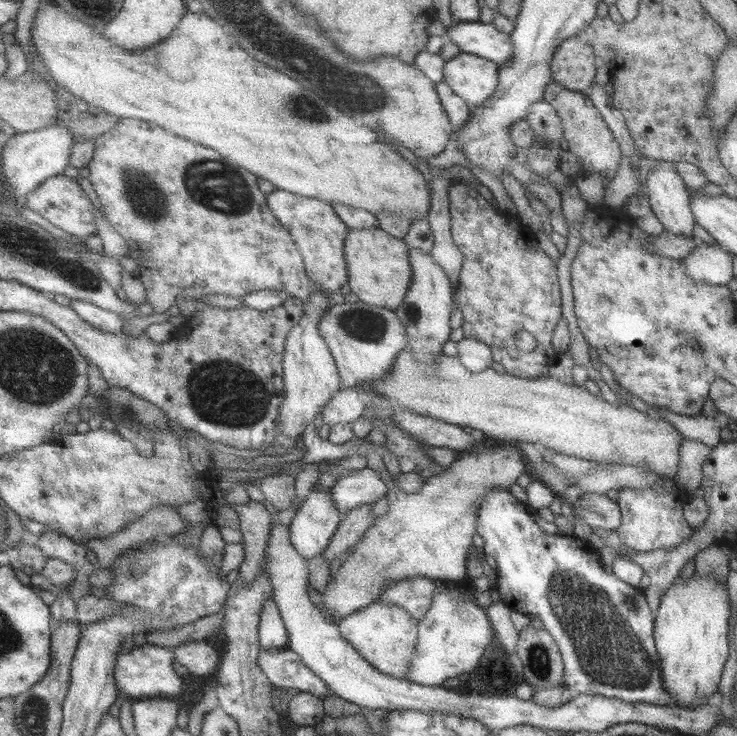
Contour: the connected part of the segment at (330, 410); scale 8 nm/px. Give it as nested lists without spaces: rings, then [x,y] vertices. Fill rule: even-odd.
[[[350,387],[336,394],[324,411],[324,421],[330,426],[348,424],[364,417],[368,406],[362,400],[358,387]]]

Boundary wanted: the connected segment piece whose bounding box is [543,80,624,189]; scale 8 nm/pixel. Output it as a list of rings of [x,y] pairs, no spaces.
[[[552,81],[544,91],[543,100],[549,102],[563,121],[563,138],[565,148],[579,158],[583,170],[575,178],[588,174],[599,174],[602,186],[606,189],[610,181],[616,176],[624,157],[619,142],[614,138],[598,109],[594,106],[588,92],[578,92],[564,88],[556,81]]]

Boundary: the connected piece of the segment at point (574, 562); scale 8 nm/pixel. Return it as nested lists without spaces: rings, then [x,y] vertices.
[[[506,486],[489,490],[489,493],[485,494],[483,504],[481,504],[478,509],[478,515],[479,520],[477,521],[477,525],[479,526],[479,535],[484,541],[483,550],[486,555],[494,557],[497,562],[496,588],[500,600],[509,605],[512,611],[522,612],[522,614],[530,618],[536,616],[536,618],[542,621],[542,624],[544,624],[543,628],[554,637],[561,652],[564,667],[564,685],[566,687],[570,687],[575,694],[600,694],[608,698],[619,698],[624,702],[638,701],[648,704],[654,703],[675,706],[677,698],[672,698],[662,684],[660,657],[657,653],[653,635],[655,616],[649,609],[648,601],[641,588],[636,588],[620,580],[620,578],[612,573],[609,568],[602,563],[599,550],[596,550],[587,540],[564,534],[550,535],[542,531],[542,528],[540,528],[536,520],[534,520],[534,516],[528,504],[518,500]]]

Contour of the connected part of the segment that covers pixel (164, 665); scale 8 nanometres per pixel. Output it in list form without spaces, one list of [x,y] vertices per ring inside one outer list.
[[[146,643],[131,651],[126,650],[119,656],[119,664],[116,667],[119,690],[132,699],[180,696],[182,690],[188,688],[188,684],[176,672],[174,660],[177,660],[175,649],[166,646]]]

